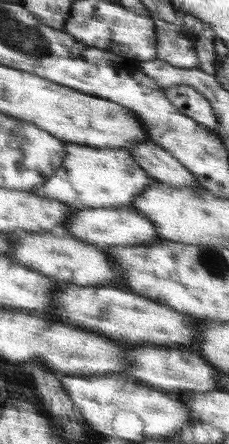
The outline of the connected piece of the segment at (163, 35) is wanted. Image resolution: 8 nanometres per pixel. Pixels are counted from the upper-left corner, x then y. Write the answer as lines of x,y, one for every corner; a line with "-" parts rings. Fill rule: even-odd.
156,17
154,21
155,34
157,34
156,58
166,61
178,68
197,68
198,59
194,50
194,42
187,39
185,31
171,22

